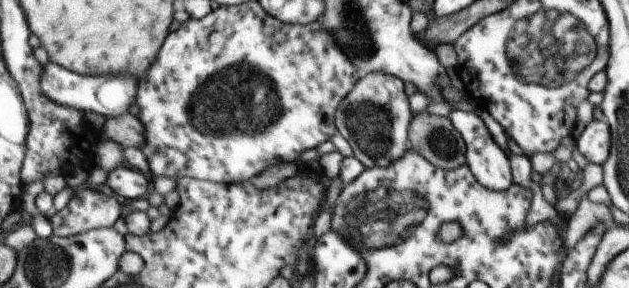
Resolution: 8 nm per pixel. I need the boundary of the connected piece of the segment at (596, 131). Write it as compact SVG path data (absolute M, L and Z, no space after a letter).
M593 119L585 125L574 146L588 162L601 166L609 155L609 139L611 135L607 125Z

